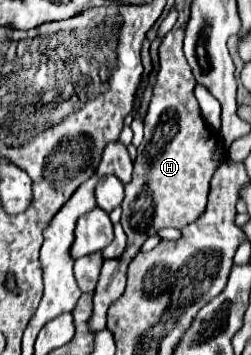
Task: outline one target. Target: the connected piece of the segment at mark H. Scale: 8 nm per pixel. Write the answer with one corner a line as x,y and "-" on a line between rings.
184,27
170,31
158,47
160,71
156,75
148,113
144,117
144,141
138,147
134,175
126,185
126,197
122,201
120,223
128,235
128,247
120,259
104,261
102,265
94,291
94,311
89,321
90,327
95,331
106,329
106,311
120,297
120,293
124,293
126,267
138,253
146,237
150,233
156,233
162,223
182,229
188,223
196,221
206,209
210,179
216,167
222,163
218,155
218,133
214,133
214,129
206,125
194,97
196,79
186,63
182,41

